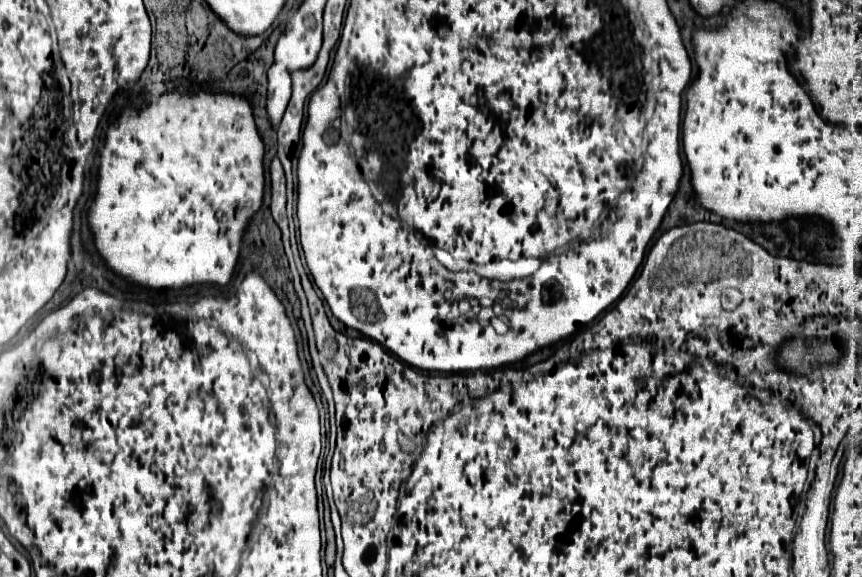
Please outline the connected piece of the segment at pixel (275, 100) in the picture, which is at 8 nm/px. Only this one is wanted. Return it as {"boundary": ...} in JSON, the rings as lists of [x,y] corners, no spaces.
{"boundary":[[[274,64],[268,70],[268,96],[266,96],[266,112],[272,128],[278,128],[288,106],[288,100],[290,100],[290,74],[286,72],[286,68],[278,68],[278,64]]]}

